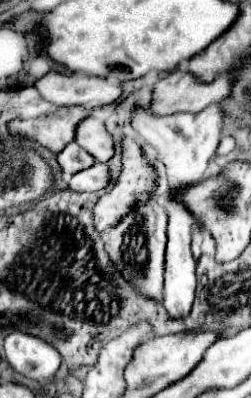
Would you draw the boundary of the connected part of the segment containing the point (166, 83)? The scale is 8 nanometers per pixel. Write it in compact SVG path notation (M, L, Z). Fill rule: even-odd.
M175 70L153 86L151 112L159 116L191 112L197 114L205 106L221 102L229 96L231 82L219 76L211 84L199 84L189 72Z

